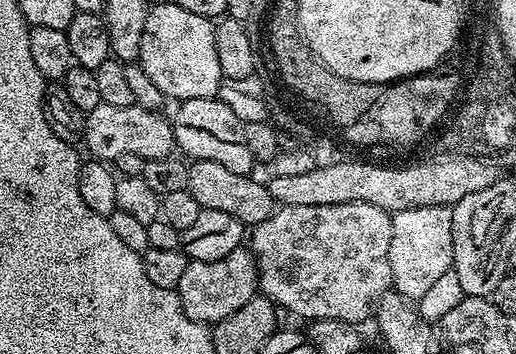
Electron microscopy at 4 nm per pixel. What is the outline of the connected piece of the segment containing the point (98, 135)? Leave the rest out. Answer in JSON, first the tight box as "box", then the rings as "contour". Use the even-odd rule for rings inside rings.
{"box":[84,104,175,162],"contour":[[[101,104],[96,110],[86,113],[84,145],[91,157],[103,162],[116,162],[120,154],[140,154],[145,160],[155,160],[175,151],[174,125],[166,120],[161,111],[132,106],[108,106]]]}

